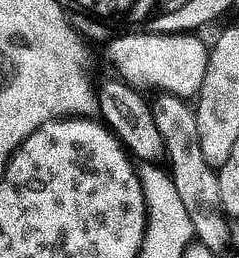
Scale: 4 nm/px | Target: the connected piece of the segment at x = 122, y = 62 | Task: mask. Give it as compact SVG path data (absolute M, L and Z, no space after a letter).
M134 33L116 35L108 45L108 61L125 82L136 87L160 87L161 92L172 93L191 102L199 98L208 74L209 42L200 35L183 33Z

